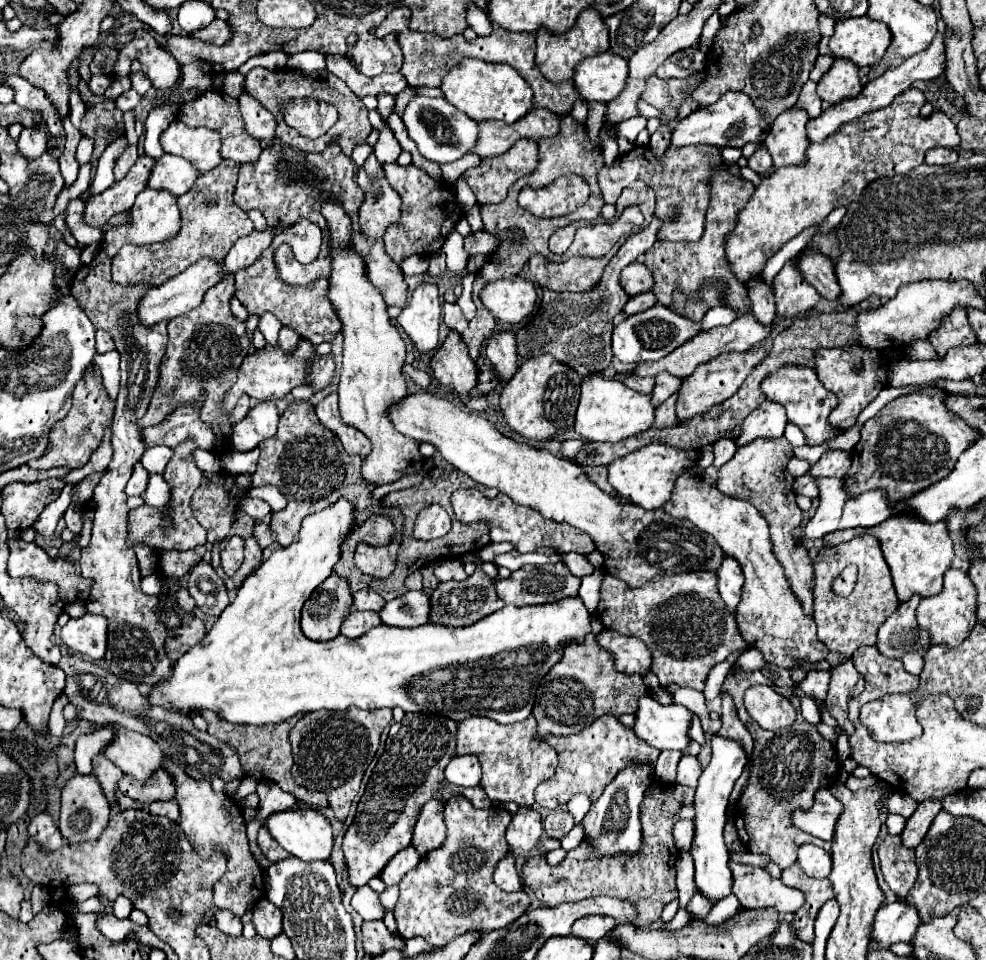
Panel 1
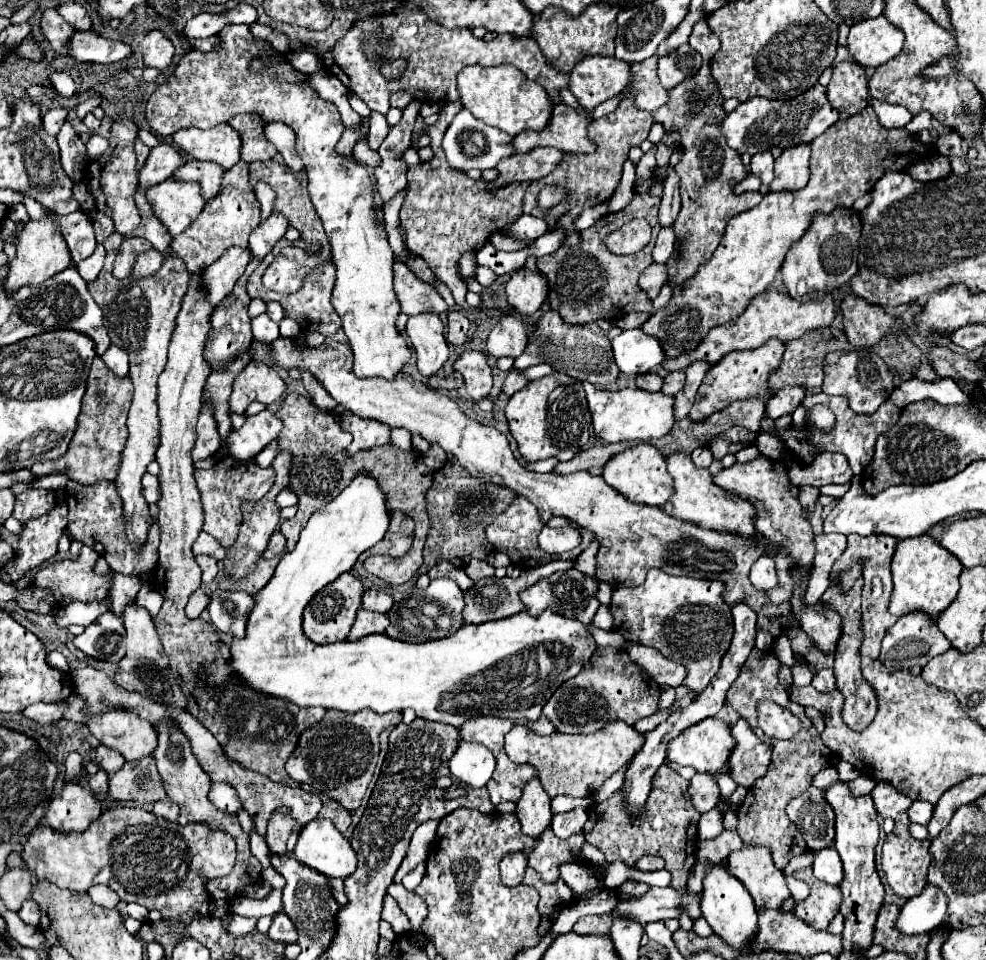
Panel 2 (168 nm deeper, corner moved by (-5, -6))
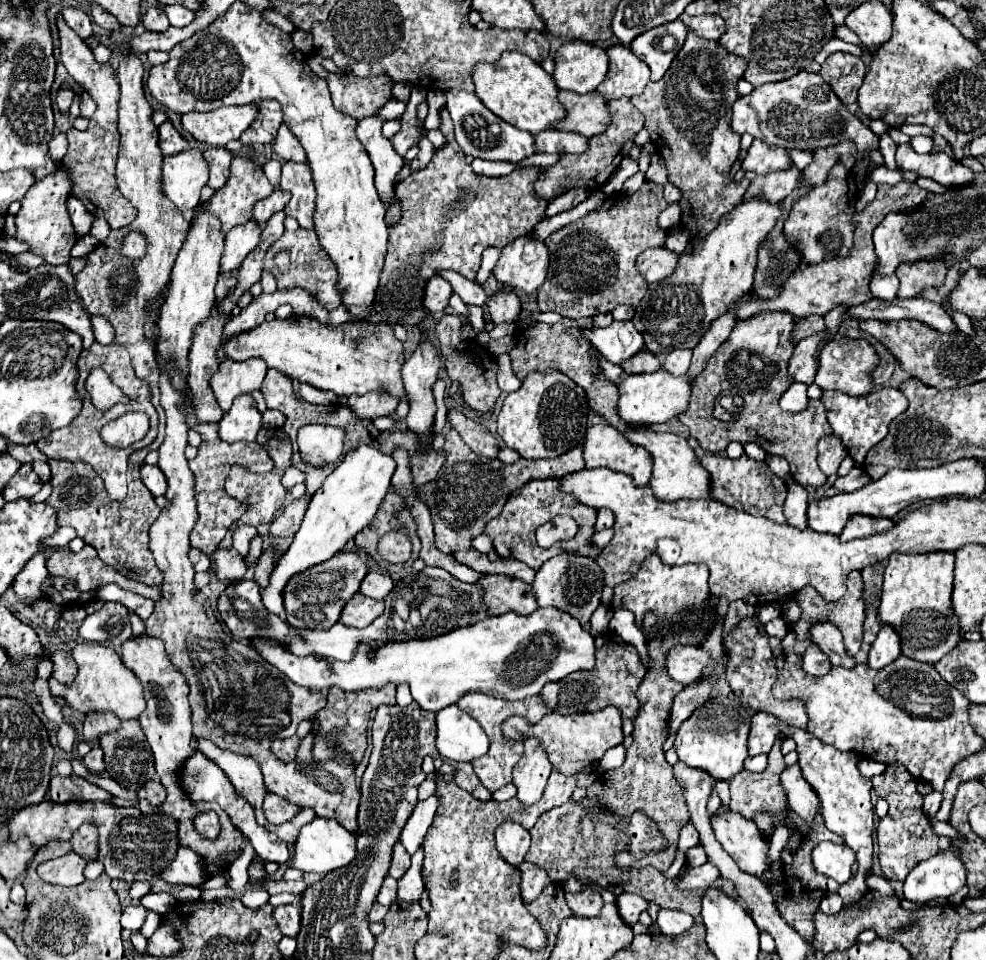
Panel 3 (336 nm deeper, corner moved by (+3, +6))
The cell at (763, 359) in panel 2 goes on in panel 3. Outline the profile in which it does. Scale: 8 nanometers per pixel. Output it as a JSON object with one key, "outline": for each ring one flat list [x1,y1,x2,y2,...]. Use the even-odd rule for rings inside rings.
{"outline":[[769,310,765,314,755,314,745,322,737,322,727,342,709,358,707,368,697,376,691,406,679,420,691,430,691,436,699,440,699,446,707,452,725,452,727,444,737,440,741,444,755,442,767,454,783,456,791,466,791,476,803,488,819,488,825,484,827,476,817,466,817,442,823,436,832,434,826,417,826,408,821,400,809,399,809,406,799,414,789,414,779,408,783,392,793,384,789,382,787,364,795,350,791,330,793,314,781,314],[721,392,739,392,745,406,733,424,719,422,711,416,713,402]]}

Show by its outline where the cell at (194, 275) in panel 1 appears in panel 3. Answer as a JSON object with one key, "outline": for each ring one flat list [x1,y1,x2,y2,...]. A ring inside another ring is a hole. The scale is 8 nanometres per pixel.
{"outline":[[253,220,229,230,225,234,225,254,221,258,221,272,235,270,247,258,247,254,257,246,257,242,261,240,261,232,263,226]]}

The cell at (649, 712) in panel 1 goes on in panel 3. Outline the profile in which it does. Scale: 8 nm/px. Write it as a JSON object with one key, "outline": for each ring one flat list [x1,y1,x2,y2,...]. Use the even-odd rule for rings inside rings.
{"outline":[[723,674,711,694,711,700,705,706,697,708,693,716,681,724,675,740,679,760,685,762,687,766,709,772,713,780,729,780,733,778,733,774,739,774,743,770,743,762,749,756,747,752,749,718,755,714,733,692,731,694,723,692,723,690,729,690,729,686,721,682,723,682]]}

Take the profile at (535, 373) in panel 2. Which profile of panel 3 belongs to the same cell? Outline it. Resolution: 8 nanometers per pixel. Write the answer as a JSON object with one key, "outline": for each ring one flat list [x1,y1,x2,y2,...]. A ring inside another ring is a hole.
{"outline":[[665,368,651,374,633,374,619,382,619,416,631,424,667,422,689,408,693,380,689,376,673,376]]}

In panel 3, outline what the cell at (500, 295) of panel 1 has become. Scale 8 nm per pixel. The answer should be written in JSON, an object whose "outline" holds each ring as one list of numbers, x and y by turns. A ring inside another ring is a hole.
{"outline":[[521,236,501,248,493,274,501,284,531,294,545,282,547,268,549,250,545,242,535,236]]}

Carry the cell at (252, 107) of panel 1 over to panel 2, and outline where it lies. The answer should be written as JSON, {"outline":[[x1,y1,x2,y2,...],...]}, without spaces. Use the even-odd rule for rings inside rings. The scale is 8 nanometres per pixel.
{"outline":[[269,122,265,124,265,138,277,148,277,152,285,158,285,164,289,168,293,168,295,172,303,170,303,162,299,158,299,154,295,152,295,134,289,126,281,124,281,122]]}

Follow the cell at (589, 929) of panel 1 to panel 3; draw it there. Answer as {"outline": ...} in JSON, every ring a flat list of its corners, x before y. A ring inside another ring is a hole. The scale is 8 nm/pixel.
{"outline":[[583,888,579,892,565,892,567,904,575,916,597,916,601,912,601,894,593,888]]}

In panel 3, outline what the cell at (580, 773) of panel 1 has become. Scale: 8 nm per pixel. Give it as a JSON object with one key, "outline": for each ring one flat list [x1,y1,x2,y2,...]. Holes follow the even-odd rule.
{"outline":[[607,706,603,710,597,712,587,712,587,714,557,714,557,712,547,712,541,722,537,722,535,726,529,726,529,722,525,718,513,716,503,724,503,734,507,738,527,738,527,736,535,736,539,738,541,746,545,748,545,752,549,754,549,760,553,764,555,770,561,770,565,776,573,776,577,772,591,772,593,768,599,766,603,754,621,744,623,740,623,732,621,732,621,712,613,706]]}

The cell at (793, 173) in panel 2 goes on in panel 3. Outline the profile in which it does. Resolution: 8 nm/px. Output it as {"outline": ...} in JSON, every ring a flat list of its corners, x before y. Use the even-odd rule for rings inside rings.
{"outline":[[793,166,791,170,779,170,779,172,773,172,773,174,765,174,765,176,757,176,743,200,751,200,751,198,761,198,761,200,767,200,767,202,781,202,787,194,791,194,791,190,795,188,795,182,797,182,797,176,799,176,799,170]]}

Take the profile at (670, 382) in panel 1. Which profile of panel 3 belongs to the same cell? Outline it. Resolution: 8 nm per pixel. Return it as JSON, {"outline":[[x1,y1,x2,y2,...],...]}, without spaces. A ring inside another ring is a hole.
{"outline":[[673,350,673,352,667,356,667,360,665,360,663,366,665,366,673,376,683,376,683,374,689,370,691,356,693,356,691,350]]}

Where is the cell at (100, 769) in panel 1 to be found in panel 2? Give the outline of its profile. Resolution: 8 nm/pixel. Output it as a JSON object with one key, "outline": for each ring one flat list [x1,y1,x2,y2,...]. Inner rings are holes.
{"outline":[[97,746,97,748,95,748,93,760,95,760,95,764,97,764,101,770,105,770,109,776,115,774,117,770,121,770,121,766,125,764,125,758,123,758,119,752,109,750,109,748,105,748,105,746]]}

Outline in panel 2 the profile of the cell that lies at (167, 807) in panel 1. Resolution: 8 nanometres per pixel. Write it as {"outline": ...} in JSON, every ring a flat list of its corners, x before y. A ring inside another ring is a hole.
{"outline":[[161,800,161,802,153,804,153,814,161,816,161,818,167,818,167,820,177,820,179,806,175,802,171,802,171,800]]}

